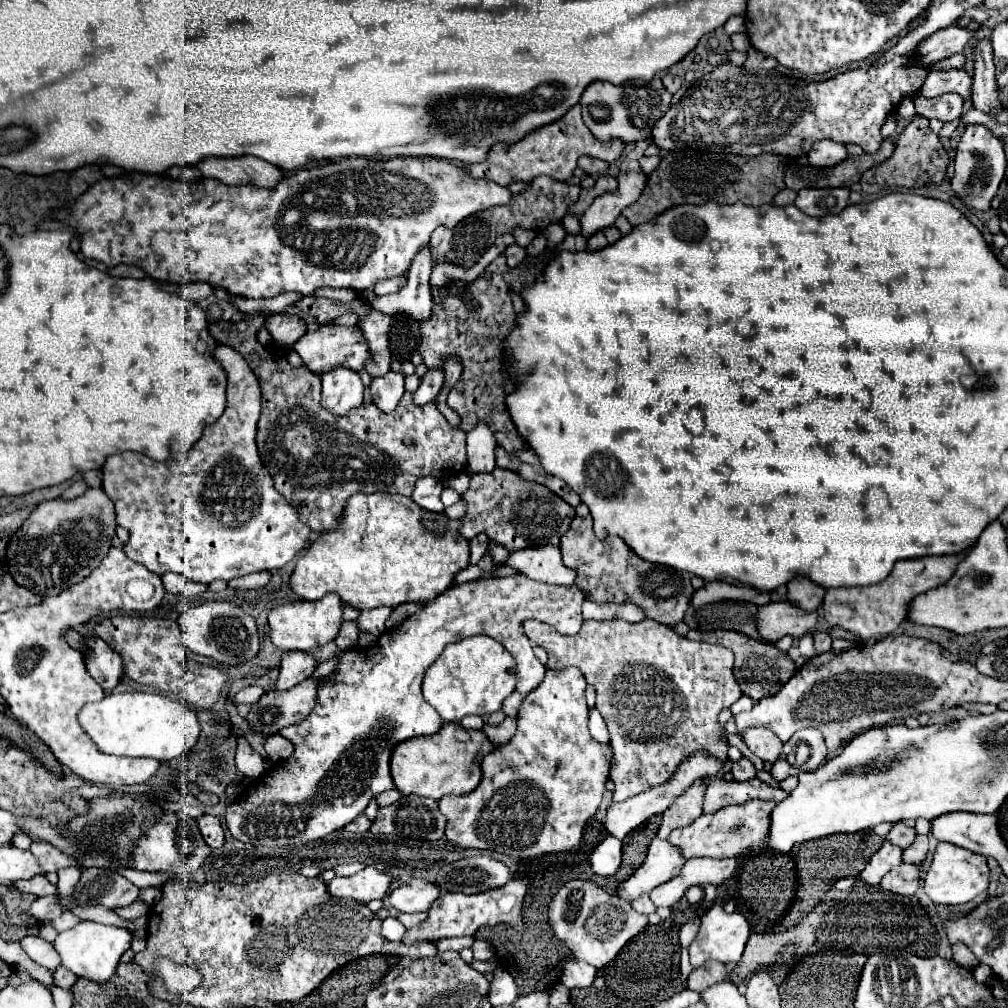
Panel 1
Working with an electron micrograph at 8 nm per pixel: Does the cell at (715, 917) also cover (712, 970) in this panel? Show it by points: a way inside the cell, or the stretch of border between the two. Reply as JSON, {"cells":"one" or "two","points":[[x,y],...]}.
{"cells":"two","points":[[694,968],[701,967],[701,965],[704,965],[707,961],[712,960],[720,961],[729,968]]}

